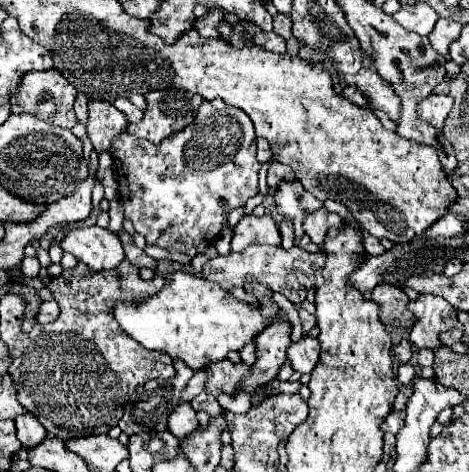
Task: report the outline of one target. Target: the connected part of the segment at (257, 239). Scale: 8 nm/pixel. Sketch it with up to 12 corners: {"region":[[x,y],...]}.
{"region":[[243,216],[233,228],[231,250],[251,244],[279,246],[271,216]]}

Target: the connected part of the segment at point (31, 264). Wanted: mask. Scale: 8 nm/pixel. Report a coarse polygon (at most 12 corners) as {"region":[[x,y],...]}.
{"region":[[31,256],[21,262],[25,276],[39,276],[39,260]]}

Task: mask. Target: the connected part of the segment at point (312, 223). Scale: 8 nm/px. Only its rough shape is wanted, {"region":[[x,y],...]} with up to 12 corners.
{"region":[[325,208],[305,218],[303,228],[311,242],[323,246],[331,228],[343,220]]}

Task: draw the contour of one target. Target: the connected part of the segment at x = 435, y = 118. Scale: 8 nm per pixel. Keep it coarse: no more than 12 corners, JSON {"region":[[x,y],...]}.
{"region":[[451,96],[425,98],[417,112],[435,128],[443,128],[451,112]]}

